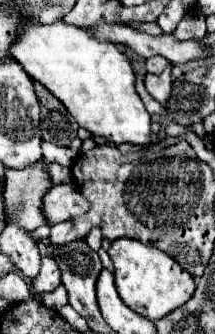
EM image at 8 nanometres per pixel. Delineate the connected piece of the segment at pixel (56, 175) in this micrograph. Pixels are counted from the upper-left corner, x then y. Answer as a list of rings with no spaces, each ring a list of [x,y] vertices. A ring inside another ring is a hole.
[[[45,164],[45,172],[49,174],[49,178],[51,178],[53,184],[65,184],[65,182],[73,180],[69,168],[59,166],[59,164]]]

